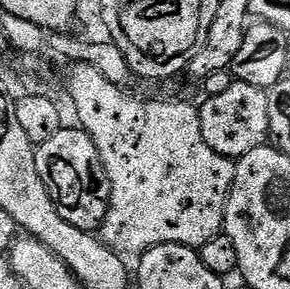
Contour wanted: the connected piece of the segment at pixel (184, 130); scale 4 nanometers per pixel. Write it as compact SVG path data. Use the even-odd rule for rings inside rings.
M70 63L68 69L70 72L66 75L66 81L64 80L64 88L70 95L73 109L78 110L79 121L77 120L77 122L80 124L81 130L86 131L92 137L92 141L104 161L104 169L108 173L108 181L110 182L110 208L106 214L106 220L102 222L100 228L102 242L113 247L123 256L131 257L130 255L134 255L133 257L138 257L141 256L142 252L161 243L179 243L185 247L201 249L205 243L212 241L212 237L223 234L226 221L226 202L234 184L236 163L235 160L216 153L216 149L212 149L208 145L208 141L204 141L199 108L193 107L190 103L165 103L162 99L137 99L136 96L129 95L129 90L112 84L108 78L104 77L103 73L100 73L99 69L90 64Z

